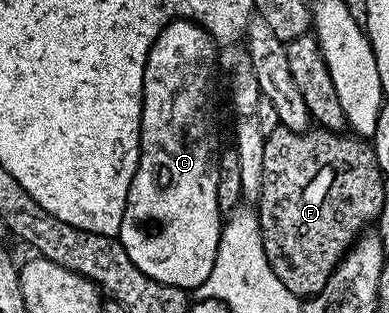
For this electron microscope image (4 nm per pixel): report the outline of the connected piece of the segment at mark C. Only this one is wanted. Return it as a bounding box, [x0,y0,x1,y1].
[117,19,224,291]

